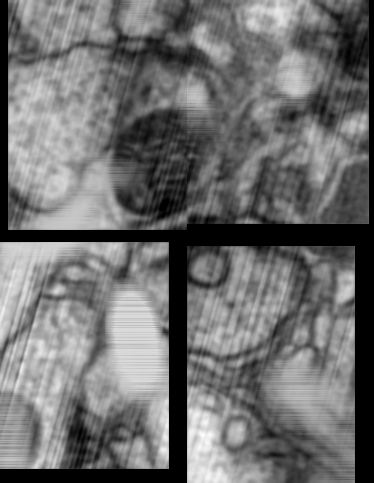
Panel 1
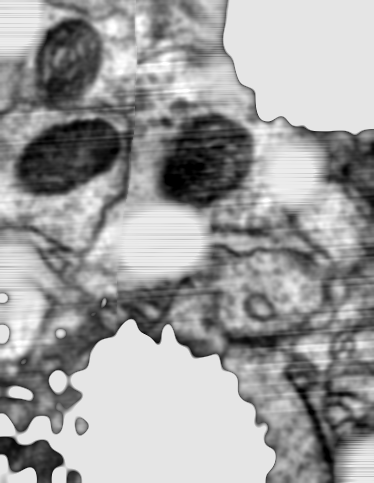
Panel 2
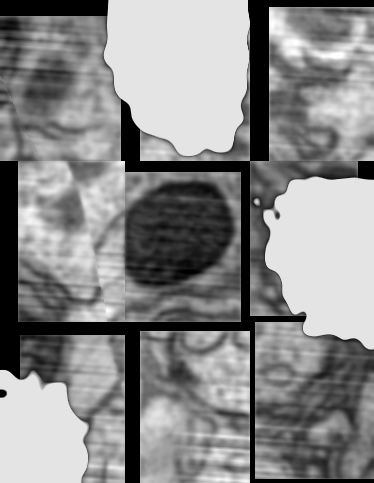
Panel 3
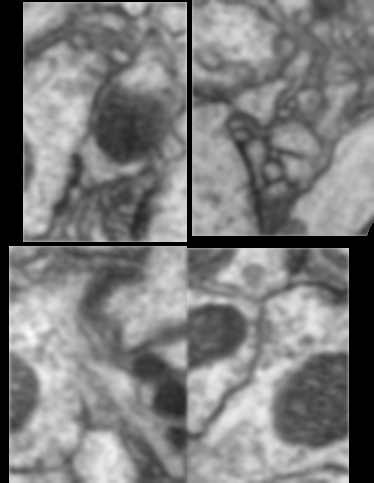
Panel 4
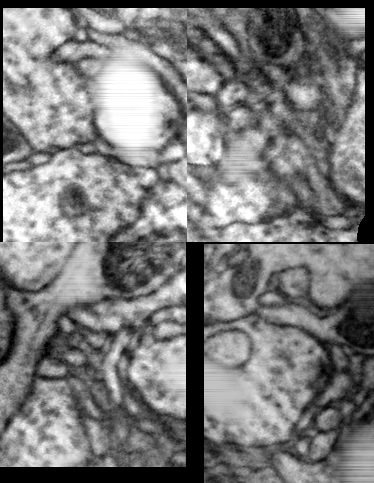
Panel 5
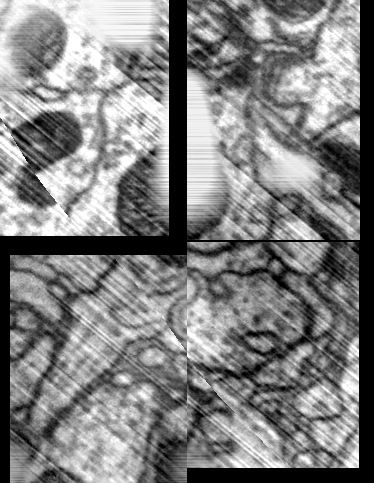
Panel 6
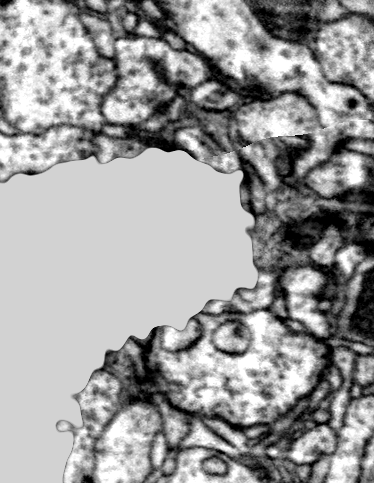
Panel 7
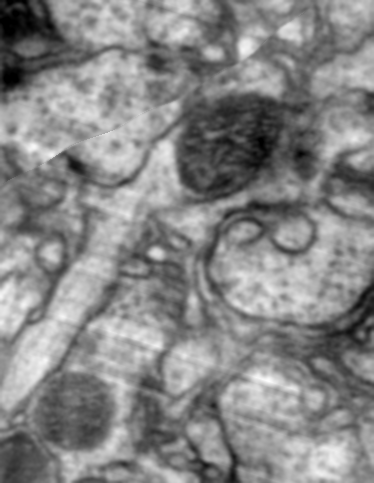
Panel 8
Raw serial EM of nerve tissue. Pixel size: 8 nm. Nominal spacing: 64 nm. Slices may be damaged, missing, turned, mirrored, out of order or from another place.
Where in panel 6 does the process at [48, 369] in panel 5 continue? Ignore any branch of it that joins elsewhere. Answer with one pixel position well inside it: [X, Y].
[123, 379]

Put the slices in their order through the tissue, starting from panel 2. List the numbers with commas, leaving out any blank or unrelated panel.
2, 4, 6, 3, 7, 1, 8, 5

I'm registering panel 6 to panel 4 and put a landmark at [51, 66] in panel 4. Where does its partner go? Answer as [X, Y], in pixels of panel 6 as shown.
[100, 409]

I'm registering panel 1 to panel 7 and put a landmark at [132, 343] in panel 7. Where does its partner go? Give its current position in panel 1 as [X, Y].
[109, 269]

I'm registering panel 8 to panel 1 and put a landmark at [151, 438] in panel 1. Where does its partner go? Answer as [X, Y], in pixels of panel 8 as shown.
[228, 422]

